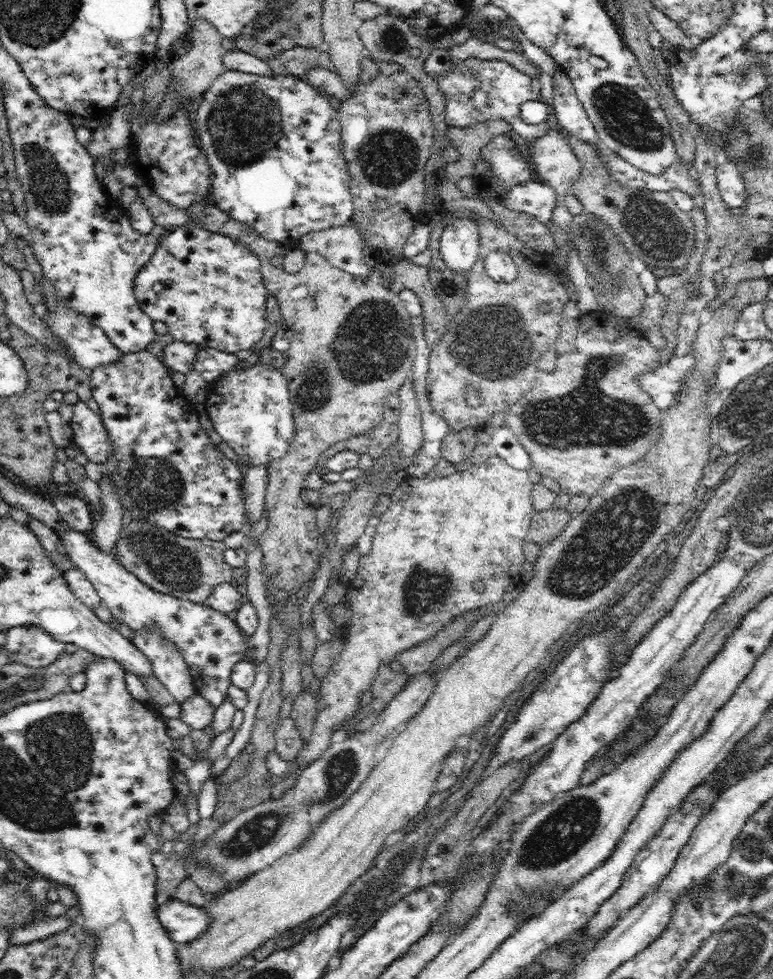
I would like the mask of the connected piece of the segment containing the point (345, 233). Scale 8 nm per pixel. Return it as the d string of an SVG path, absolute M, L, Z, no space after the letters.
M348 222L318 232L308 232L300 238L298 248L305 253L320 253L332 266L354 276L369 275L370 267L364 259L361 231Z

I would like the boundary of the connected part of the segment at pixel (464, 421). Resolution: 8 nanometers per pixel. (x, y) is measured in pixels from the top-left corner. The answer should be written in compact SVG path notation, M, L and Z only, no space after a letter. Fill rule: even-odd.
M484 201L491 207L500 225L487 218L480 220L472 218L472 221L476 221L476 225L478 225L480 246L478 264L475 264L466 274L468 279L467 304L449 319L448 328L438 344L435 344L431 350L429 359L426 386L428 401L430 401L430 407L433 408L434 413L448 424L450 432L472 428L481 433L496 412L504 412L511 404L529 392L538 372L536 368L538 360L543 353L555 349L564 305L569 301L566 287L559 283L562 271L552 255L557 248L546 224L540 222L532 214L506 208L505 204L500 201ZM494 250L504 250L513 257L517 264L516 280L512 280L511 283L500 282L494 280L485 271L482 262L486 255ZM467 388L479 391L482 398L479 406L470 407L466 403Z

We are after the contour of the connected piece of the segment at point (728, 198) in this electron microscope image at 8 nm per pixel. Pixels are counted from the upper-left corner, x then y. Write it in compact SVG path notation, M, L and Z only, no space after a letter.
M732 161L718 164L716 166L716 184L722 200L730 210L738 211L748 196L746 187L744 187L744 179L740 175L740 167Z

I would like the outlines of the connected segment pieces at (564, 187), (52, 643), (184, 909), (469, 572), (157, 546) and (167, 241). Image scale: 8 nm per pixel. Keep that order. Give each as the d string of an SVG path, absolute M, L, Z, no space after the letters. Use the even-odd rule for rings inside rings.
M549 125L546 134L533 141L530 148L530 161L537 178L548 183L559 198L573 192L572 185L582 170L582 163L568 142L569 136L563 126Z
M22 624L6 632L6 643L2 646L12 662L19 662L30 668L52 664L65 652L65 643L52 638L41 626Z
M180 900L170 901L157 906L158 919L162 921L168 937L176 945L196 940L202 930L208 928L210 917L204 907L196 907L182 903Z
M489 457L484 463L480 465L472 465L470 469L464 470L462 472L455 471L453 474L445 477L406 477L404 480L401 481L401 483L397 486L397 488L394 490L392 494L390 494L390 504L388 508L385 510L381 516L379 516L378 524L376 526L376 534L374 534L374 538L372 540L372 546L370 548L370 552L368 554L362 555L361 559L359 560L359 568L357 570L357 573L355 574L355 579L350 582L350 584L347 587L347 595L345 598L345 602L349 605L350 610L352 611L352 618L350 619L350 624L349 627L347 628L344 632L345 634L345 643L344 643L344 648L342 649L342 652L338 655L338 658L336 659L336 662L332 664L332 668L324 675L324 678L321 680L321 685L319 687L319 700L317 701L317 707L316 707L316 721L313 726L312 734L310 736L310 739L308 740L307 743L303 745L301 748L301 751L299 752L299 755L297 756L297 761L294 760L294 762L289 763L289 769L287 770L286 774L284 776L277 777L276 775L271 775L269 780L271 781L271 784L274 785L276 782L279 782L280 778L284 778L285 776L290 776L291 771L294 769L298 768L298 766L304 766L306 767L309 763L314 762L315 760L318 760L319 756L322 756L324 752L326 752L326 749L331 745L330 743L330 738L332 738L332 735L336 731L336 728L340 726L340 724L344 724L346 720L350 720L356 712L358 712L358 708L361 708L363 705L363 702L365 701L365 697L369 694L372 686L372 682L374 682L374 678L377 675L377 668L380 666L380 664L386 664L390 663L396 654L400 654L400 652L404 652L404 650L408 650L412 647L418 646L421 642L424 642L425 640L430 640L430 638L434 638L440 630L442 630L443 626L446 626L447 622L450 622L455 616L458 616L459 614L464 614L464 612L468 612L469 610L472 609L477 609L480 607L485 607L485 606L490 606L493 605L494 603L497 603L498 601L502 600L502 596L504 596L506 592L506 588L508 586L515 584L519 587L522 586L522 581L521 581L521 575L520 575L520 565L522 562L525 560L524 552L522 551L522 544L524 541L527 539L527 534L529 530L529 526L531 524L531 518L532 518L532 512L534 512L533 508L533 503L531 500L531 490L533 488L533 483L532 480L530 479L530 476L528 475L528 471L526 470L518 470L514 468L513 466L510 466L503 458L500 457ZM474 582L482 582L484 584L484 588L482 592L478 592L474 589Z
M127 520L122 531L114 548L115 558L128 572L132 572L155 591L202 603L206 602L217 584L238 584L232 577L233 568L224 560L223 541L187 539L160 529L148 521L138 520Z
M202 224L176 225L159 237L152 258L138 271L134 283L135 295L143 311L151 319L166 323L176 341L204 344L224 352L252 349L262 340L267 323L268 289L263 283L259 256L239 240L205 229Z

